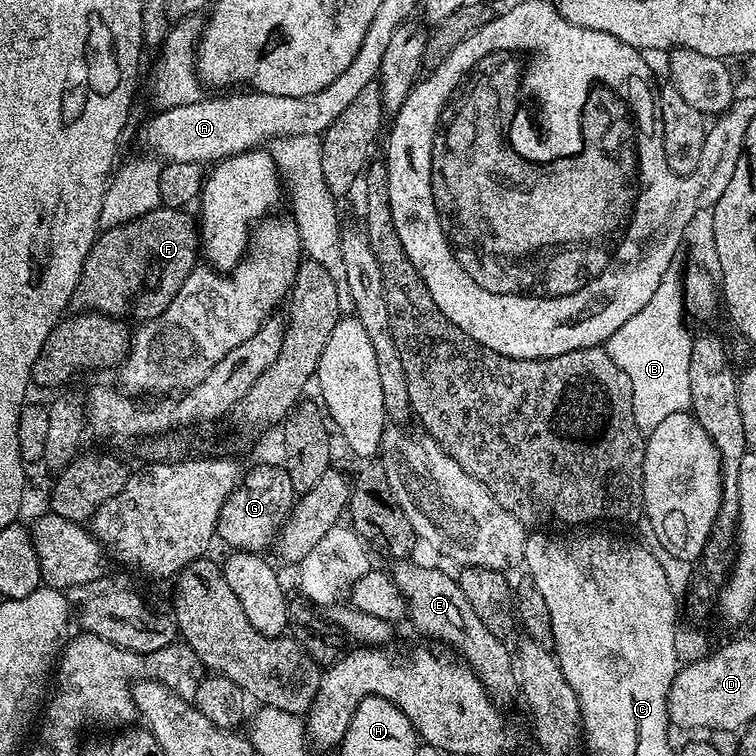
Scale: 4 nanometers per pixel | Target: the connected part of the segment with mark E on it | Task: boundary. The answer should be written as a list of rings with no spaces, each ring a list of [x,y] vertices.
[[[396,562],[390,568],[393,582],[408,603],[407,619],[412,619],[412,624],[418,631],[437,640],[432,642],[451,650],[463,660],[497,705],[505,706],[512,699],[517,699],[518,669],[514,663],[513,649],[511,652],[501,637],[490,634],[490,630],[482,626],[482,618],[474,614],[474,606],[470,606],[470,602],[466,602],[466,594],[462,594],[459,579],[455,575],[447,576],[436,568],[423,568],[420,564],[408,563],[412,562]]]

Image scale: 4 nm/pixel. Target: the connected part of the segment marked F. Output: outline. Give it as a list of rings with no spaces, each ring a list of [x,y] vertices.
[[[161,206],[150,210],[146,214],[142,214],[138,218],[134,218],[130,222],[125,224],[119,224],[113,228],[104,228],[96,237],[96,241],[92,243],[91,250],[88,251],[88,257],[84,260],[84,265],[80,271],[80,282],[76,292],[72,295],[70,301],[71,307],[76,310],[88,310],[91,309],[93,312],[102,312],[105,316],[114,316],[117,318],[127,317],[127,312],[133,308],[136,312],[146,313],[147,318],[157,318],[158,315],[162,314],[164,310],[170,305],[171,299],[178,293],[179,287],[182,286],[183,280],[192,273],[193,268],[197,267],[198,260],[196,260],[196,252],[198,256],[198,224],[195,219],[192,220],[187,216],[187,211],[179,208],[169,208],[167,206]]]

